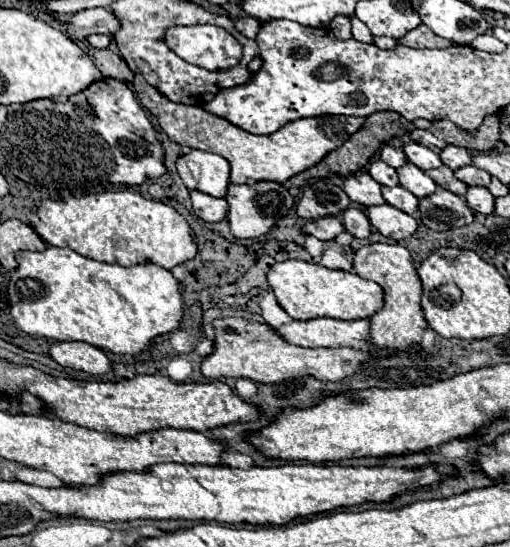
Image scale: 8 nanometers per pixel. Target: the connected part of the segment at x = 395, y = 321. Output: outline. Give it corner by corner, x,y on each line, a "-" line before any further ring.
367,244
357,250
353,260
353,270
357,276
365,280
377,282
385,292
385,306
369,318
369,336
373,346
381,348
385,354
395,354
401,350
409,350
413,344
421,342
423,330
427,322
421,312
421,280
413,268
411,254
405,246
389,246
389,244

